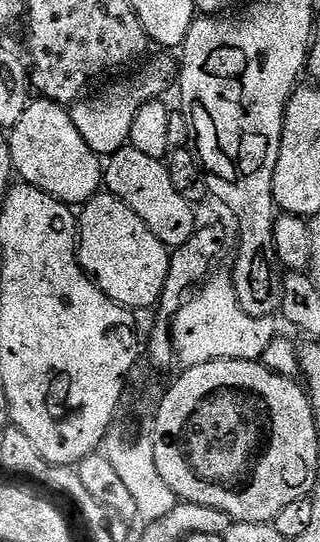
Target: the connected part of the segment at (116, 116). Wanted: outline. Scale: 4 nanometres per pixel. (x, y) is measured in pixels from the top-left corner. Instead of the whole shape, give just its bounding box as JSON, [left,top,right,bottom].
[71,60,169,158]

